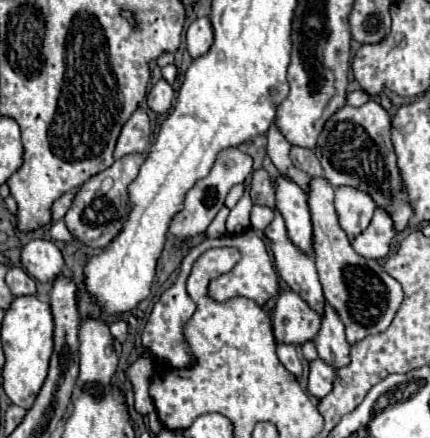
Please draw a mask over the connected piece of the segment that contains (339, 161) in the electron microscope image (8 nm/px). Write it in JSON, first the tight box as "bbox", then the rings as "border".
{"bbox":[315,100,413,232],"border":[[[369,100],[359,108],[349,104],[343,106],[325,124],[317,140],[315,154],[325,170],[325,178],[335,188],[355,186],[357,190],[371,194],[371,200],[377,204],[377,208],[391,214],[397,232],[403,232],[409,226],[413,206],[407,202],[407,188],[403,186],[403,178],[399,178],[399,166],[391,146],[391,116],[381,104]]]}

